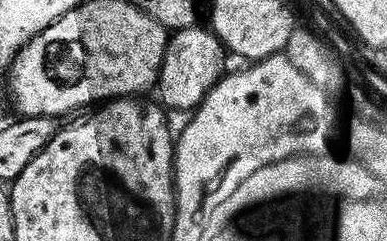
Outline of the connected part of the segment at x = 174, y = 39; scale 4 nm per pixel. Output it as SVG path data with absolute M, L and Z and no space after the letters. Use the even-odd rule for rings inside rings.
M196 24L186 29L176 30L166 40L163 63L157 76L155 93L158 93L156 96L160 104L169 111L172 109L196 110L201 100L212 91L215 83L220 81L226 72L225 57L227 58L227 50L212 29Z

